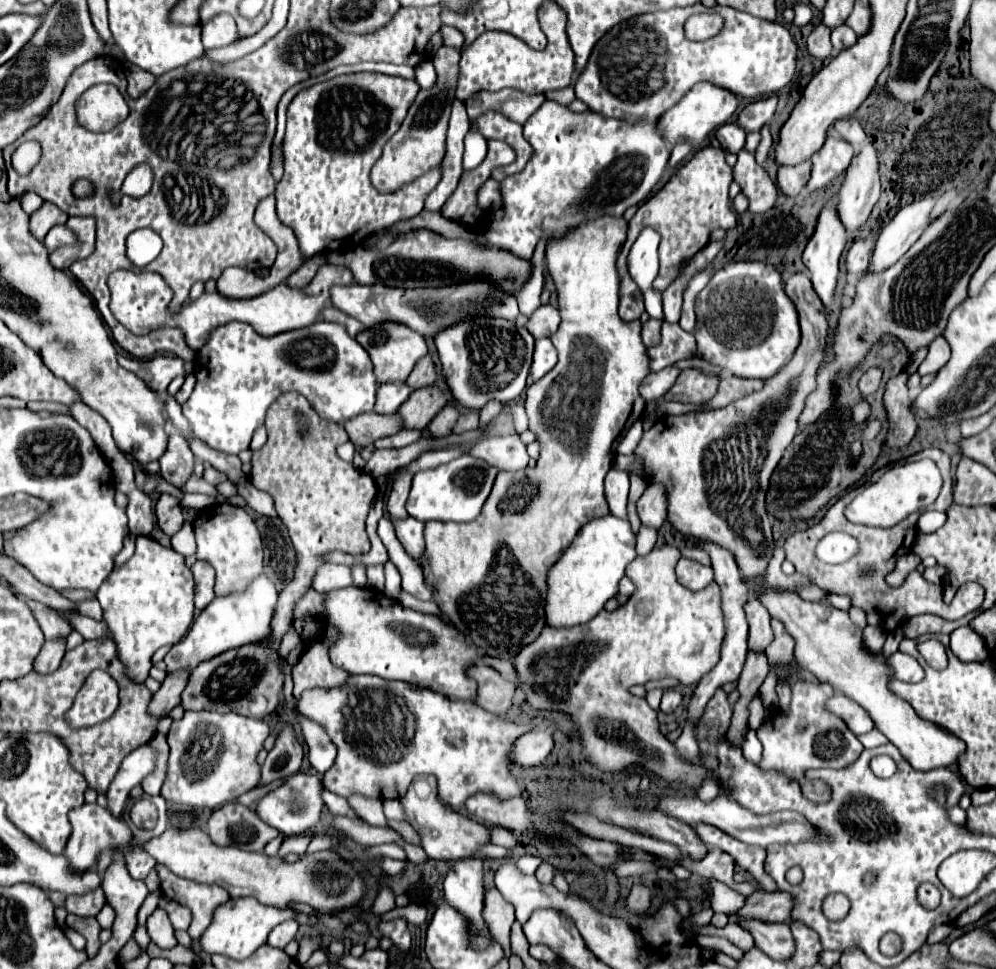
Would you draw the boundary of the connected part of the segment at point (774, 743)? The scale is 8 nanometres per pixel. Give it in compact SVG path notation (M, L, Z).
M797 680L791 686L793 698L789 710L775 712L769 722L757 730L757 738L763 744L763 756L757 764L761 770L775 770L787 778L803 780L807 770L813 768L845 768L863 752L861 742L847 728L843 718L825 708L827 700L835 696L835 690L823 682Z

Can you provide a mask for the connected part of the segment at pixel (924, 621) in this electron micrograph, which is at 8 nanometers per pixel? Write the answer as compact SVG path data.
M979 610L963 616L961 620L955 620L955 622L947 622L939 616L933 616L933 614L923 614L923 616L913 616L909 618L905 624L903 624L903 630L905 630L905 636L907 638L917 638L919 634L933 634L933 632L943 632L943 634L951 634L957 626L967 626L975 616L977 616Z

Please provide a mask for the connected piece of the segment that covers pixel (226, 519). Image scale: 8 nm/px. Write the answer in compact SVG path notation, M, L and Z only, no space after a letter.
M213 504L199 510L195 518L195 538L197 538L197 558L209 562L215 572L215 594L223 596L231 590L243 590L251 578L263 572L263 542L253 518L237 506Z

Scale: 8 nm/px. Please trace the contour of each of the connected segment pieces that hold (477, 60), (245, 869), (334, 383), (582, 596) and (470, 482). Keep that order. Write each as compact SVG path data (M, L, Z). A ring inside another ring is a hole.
M547 2L539 10L539 23L549 40L547 48L543 52L537 52L529 48L523 40L497 30L483 32L475 42L471 42L461 52L461 78L457 86L457 98L465 100L473 92L479 90L501 90L501 88L517 88L531 94L545 94L551 90L563 90L571 86L573 74L575 74L575 54L571 50L571 44L567 40L565 32L567 16L555 2Z
M167 828L161 836L141 844L141 850L153 856L159 864L165 864L173 874L201 884L217 884L225 888L231 898L253 896L261 904L279 908L287 908L291 902L303 902L319 912L333 912L355 904L369 908L375 900L375 888L365 892L363 880L353 874L351 864L331 850L301 856L295 864L285 864L283 858L277 856L263 858L259 852L245 852L235 846L215 846L201 828Z
M325 320L275 336L261 336L245 322L229 322L219 326L209 334L207 344L197 352L195 378L197 384L189 400L183 404L183 416L189 420L195 438L225 454L249 450L251 436L265 422L267 408L285 392L303 394L323 420L335 424L343 424L363 412L373 412L377 392L377 378L367 350L347 334L343 324Z
M609 470L605 478L605 496L609 502L611 514L593 518L587 522L575 542L565 550L559 562L547 574L547 624L551 626L569 626L569 624L585 624L595 618L603 604L617 596L619 580L625 576L625 568L635 560L635 534L627 518L627 494L629 494L629 474L619 470ZM619 516L619 518L617 518Z
M461 456L457 460L451 460L447 464L441 464L437 468L421 470L413 476L411 494L407 500L407 512L409 516L429 522L429 520L443 520L443 522L473 522L483 502L487 500L493 480L497 476L497 468L487 464L481 458L475 456Z

